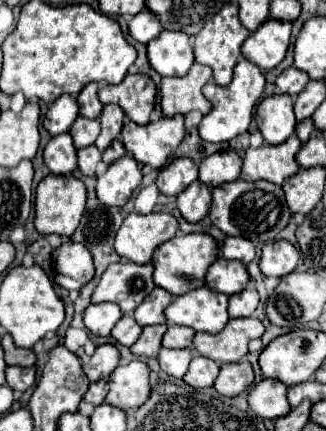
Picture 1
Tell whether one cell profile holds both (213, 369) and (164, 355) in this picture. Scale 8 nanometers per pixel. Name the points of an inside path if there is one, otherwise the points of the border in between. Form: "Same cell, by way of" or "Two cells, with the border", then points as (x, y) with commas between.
Two cells, with the border (182, 379), (183, 376), (185, 376), (185, 374), (188, 372), (191, 360), (194, 358), (195, 354)

